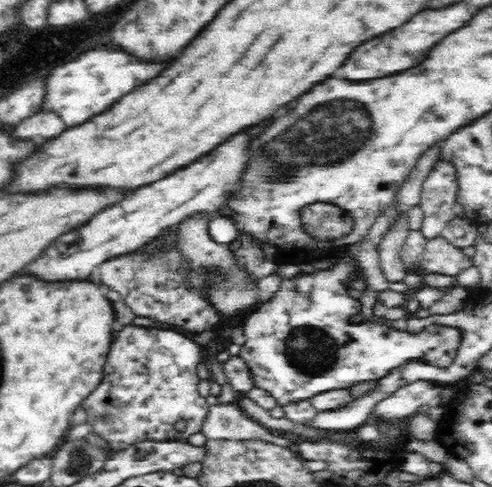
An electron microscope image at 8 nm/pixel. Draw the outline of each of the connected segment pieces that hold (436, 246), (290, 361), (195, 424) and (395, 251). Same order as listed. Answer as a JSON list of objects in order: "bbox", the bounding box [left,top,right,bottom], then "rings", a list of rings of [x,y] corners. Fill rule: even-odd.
[{"bbox":[419,237,472,277],"rings":[[[444,237],[428,240],[420,259],[419,267],[428,274],[456,277],[464,268],[472,266],[472,259],[450,244]]]},{"bbox":[238,249,460,406],"rings":[[[341,249],[334,255],[340,264],[334,264],[326,272],[316,270],[285,279],[270,302],[256,307],[242,322],[246,344],[240,348],[238,356],[244,360],[254,388],[266,390],[274,396],[278,406],[296,404],[344,386],[352,388],[364,380],[384,378],[408,360],[422,358],[428,360],[428,364],[444,368],[444,364],[452,364],[456,356],[460,332],[454,328],[428,326],[412,334],[388,328],[380,322],[364,320],[354,324],[348,320],[352,314],[362,312],[362,304],[346,302],[348,288],[343,282],[357,266],[353,260],[343,258],[339,251]]]},{"bbox":[84,326,210,456],"rings":[[[126,326],[120,332],[116,342],[108,350],[102,382],[84,400],[85,410],[88,412],[86,422],[90,424],[91,432],[98,434],[108,443],[104,448],[108,456],[114,451],[140,441],[187,442],[189,436],[200,432],[201,421],[206,418],[210,407],[197,387],[200,378],[196,368],[201,360],[201,345],[192,340],[189,334],[174,332],[174,330],[160,330],[160,328],[136,328],[136,326]],[[180,420],[184,420],[184,430],[176,428]]]},{"bbox":[379,215,409,283],"rings":[[[405,215],[402,220],[396,222],[396,226],[391,226],[379,244],[380,271],[388,283],[403,282],[404,276],[408,274],[400,252],[409,232],[408,215]]]}]

